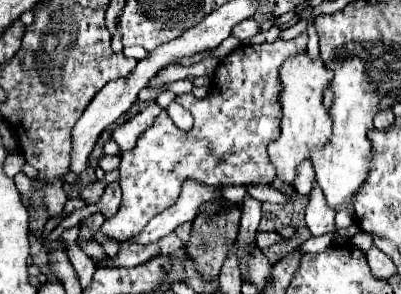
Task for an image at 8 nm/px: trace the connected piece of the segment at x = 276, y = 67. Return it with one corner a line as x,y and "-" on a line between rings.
306,32
292,40
276,40
272,44
244,44
216,68
208,98
198,100
192,94
178,94
176,102
194,116
194,126
184,132
162,110
150,130
138,138
136,146
120,156
122,204
112,218
104,220
100,232
116,242
138,236
156,214
176,202
180,186
188,178
218,188
226,184
270,184
274,180
274,168
266,158
266,146
280,136
280,66
288,58
306,52
306,44

